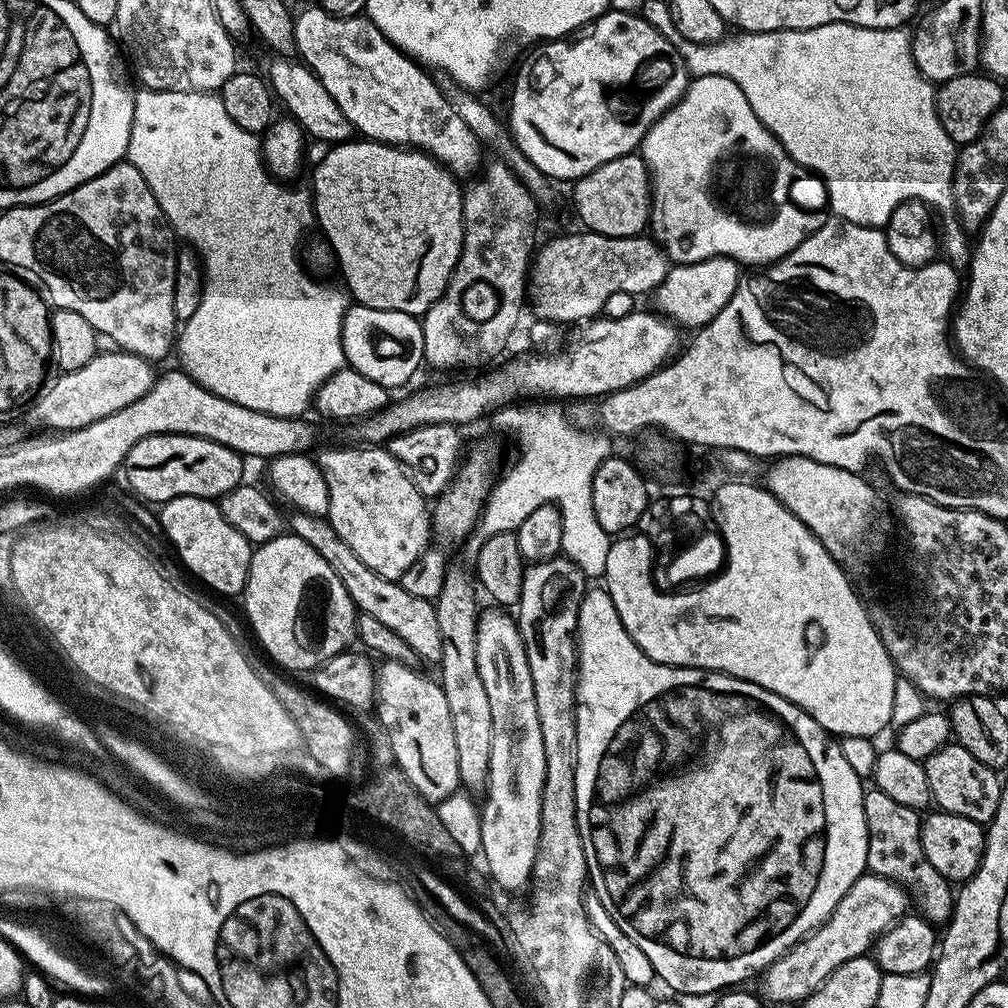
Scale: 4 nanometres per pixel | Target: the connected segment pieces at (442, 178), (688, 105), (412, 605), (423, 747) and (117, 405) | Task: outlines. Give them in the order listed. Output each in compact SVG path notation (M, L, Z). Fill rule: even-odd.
M353 138L345 140L342 144L331 145L325 152L328 153L317 162L316 169L312 172L310 192L315 223L317 225L320 223L320 228L324 231L321 232L323 239L327 240L332 248L335 263L338 265L338 272L340 268L341 274L344 275L345 285L343 284L343 287L347 289L351 299L357 304L365 304L374 310L394 310L417 318L423 317L424 313L430 310L430 306L434 302L438 302L438 298L446 290L462 250L464 193L461 181L453 176L443 164L439 164L433 156L428 155L427 152L421 152L407 146L383 144L377 140L369 140L367 138Z
M725 76L695 77L682 94L680 101L666 114L662 114L662 118L658 118L654 122L654 126L650 126L638 152L644 157L644 165L648 168L652 185L650 232L672 264L693 264L715 256L728 256L741 266L775 264L786 254L790 254L790 250L794 250L794 246L798 246L807 236L814 234L814 230L821 228L824 225L826 213L829 211L828 191L824 181L815 172L809 172L807 168L794 162L794 158L790 158L790 154L784 149L782 142L778 142L778 138L774 134L770 134L770 130L766 130L766 126L762 126L758 114L754 114L750 102L746 102L746 94L742 94L742 90L738 90L738 82L730 82L730 78Z
M297 511L291 515L291 535L314 546L314 550L318 550L318 554L330 562L334 574L338 574L342 581L342 586L346 586L346 594L350 594L360 612L370 614L370 618L378 618L382 626L394 630L394 634L398 634L398 638L402 638L402 642L406 642L406 646L410 646L421 661L439 661L442 654L442 633L438 631L438 614L433 601L414 597L403 589L400 582L382 578L382 574L374 574L374 570L370 570L370 566L366 566L366 562L362 562L362 558L358 558L358 554L354 554L354 550L350 550L342 538L338 538L334 526L325 517Z
M384 660L378 668L378 679L376 681L376 699L374 701L374 712L380 715L380 724L384 728L388 728L388 736L392 739L392 756L394 759L395 767L403 772L404 777L409 780L414 786L414 790L421 799L427 801L429 804L436 806L440 801L444 800L447 796L452 796L461 787L459 767L456 765L458 758L457 743L454 738L454 722L450 718L450 706L446 706L446 694L441 690L439 683L435 679L432 680L428 676L423 676L420 672L415 672L417 669L411 664L403 664L397 660Z
M101 351L90 362L86 362L86 366L82 366L82 370L60 372L57 375L57 380L54 381L55 379L53 379L41 391L40 395L32 401L26 412L26 420L29 420L32 424L37 424L40 427L37 429L40 430L55 430L57 433L74 432L78 428L90 426L94 422L122 410L122 406L130 406L132 402L138 402L138 398L142 398L155 383L158 375L157 369L152 369L155 367L149 361L142 359L141 356L134 355L132 352L111 351Z

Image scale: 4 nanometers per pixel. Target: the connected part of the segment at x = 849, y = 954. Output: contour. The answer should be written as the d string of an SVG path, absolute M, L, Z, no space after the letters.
M859 876L854 886L846 890L842 902L838 902L827 922L809 932L786 954L779 956L769 968L764 969L763 999L773 1000L776 1004L793 1005L804 1001L822 987L838 966L871 953L883 932L888 931L897 920L906 915L909 911L908 904L910 908L909 893L900 884L887 880L885 876Z

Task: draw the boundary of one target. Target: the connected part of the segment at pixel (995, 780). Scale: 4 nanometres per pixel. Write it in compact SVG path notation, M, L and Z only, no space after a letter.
M949 742L945 748L930 754L930 758L923 761L923 766L930 794L939 811L958 814L982 825L987 825L994 818L994 810L998 810L1002 783L1001 777L996 777L999 776L997 769L988 768L978 762L978 758L970 754L970 750L955 742Z

